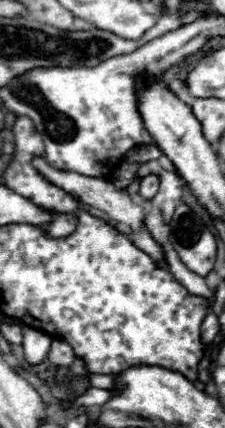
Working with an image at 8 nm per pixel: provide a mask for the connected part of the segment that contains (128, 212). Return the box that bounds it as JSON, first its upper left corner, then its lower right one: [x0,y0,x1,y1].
[34,157,168,267]

